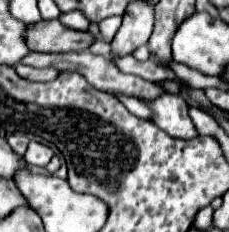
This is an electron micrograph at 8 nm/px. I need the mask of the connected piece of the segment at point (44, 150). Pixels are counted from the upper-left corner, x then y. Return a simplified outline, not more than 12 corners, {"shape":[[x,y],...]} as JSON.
{"shape":[[30,141],[24,159],[44,167],[52,159],[50,147]]}

